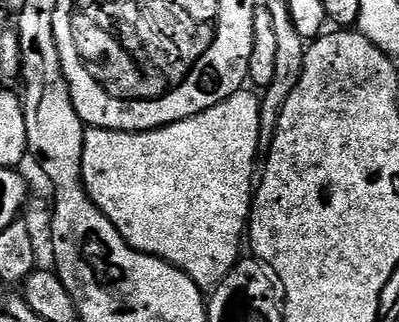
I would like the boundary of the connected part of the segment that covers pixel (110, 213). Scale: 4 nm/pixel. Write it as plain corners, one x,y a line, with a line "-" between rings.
243,87
228,99
216,103
216,107
212,107
200,115
192,115
183,121
166,125
163,129
149,129
143,133
125,133
119,129
95,129
90,127
82,135
82,183
86,186
86,192
94,200
94,206
112,222
116,231
120,231
122,238
133,249
138,250
139,253
147,253
149,257
159,257
169,265
175,265
176,268
187,273
199,287
207,287
206,285
217,287
221,285
223,279
232,271
234,264
240,260
241,253
238,252
241,251
242,245
244,249
244,234
247,232
250,219
250,202
256,188
254,156
258,153
258,141
263,140
262,128
260,127
262,103
259,94
249,93
249,91
254,92

